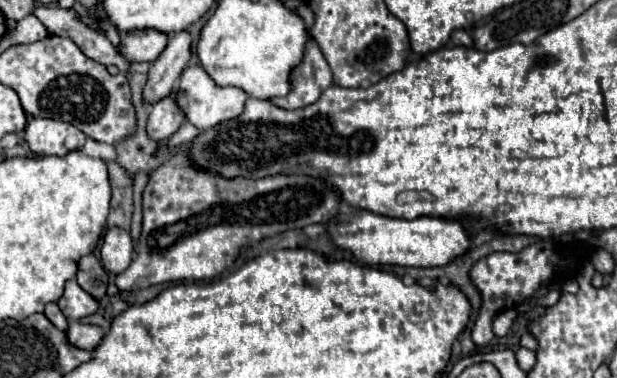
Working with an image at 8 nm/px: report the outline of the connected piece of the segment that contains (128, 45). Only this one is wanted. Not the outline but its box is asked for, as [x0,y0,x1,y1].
[124,30,168,62]

